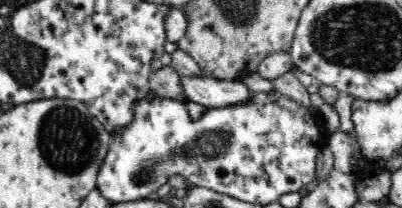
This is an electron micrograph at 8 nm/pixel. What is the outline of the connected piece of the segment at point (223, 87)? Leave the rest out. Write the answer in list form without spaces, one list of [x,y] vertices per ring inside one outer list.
[[[178,74],[182,93],[193,103],[205,108],[225,107],[250,98],[249,90],[243,82],[218,80],[203,74]]]

